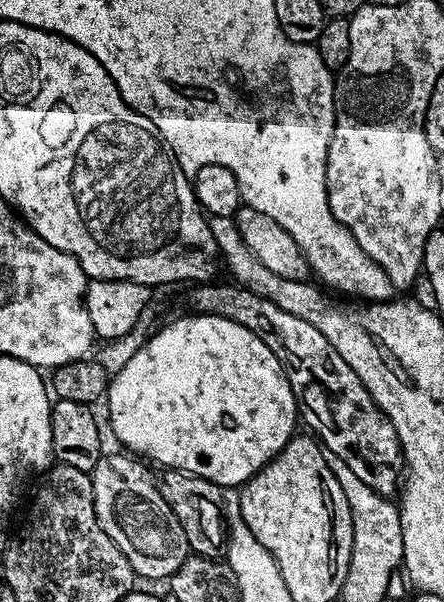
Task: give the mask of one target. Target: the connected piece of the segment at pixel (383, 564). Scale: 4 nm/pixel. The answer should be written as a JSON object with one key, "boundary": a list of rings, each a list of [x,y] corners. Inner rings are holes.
{"boundary":[[[327,453],[328,468],[332,468],[332,476],[340,484],[344,492],[344,500],[348,500],[348,508],[352,518],[352,552],[350,553],[350,569],[357,570],[394,570],[402,566],[402,529],[400,528],[400,516],[398,506],[390,503],[389,497],[378,494],[340,456]]]}

